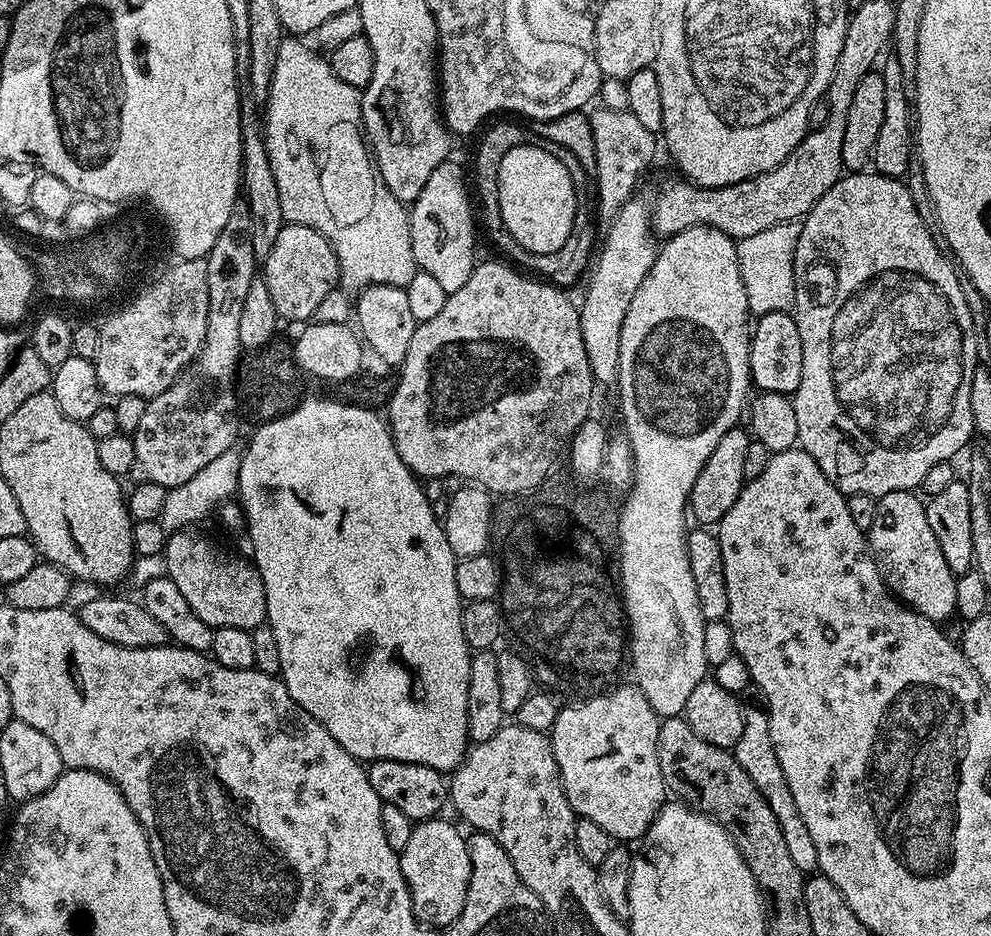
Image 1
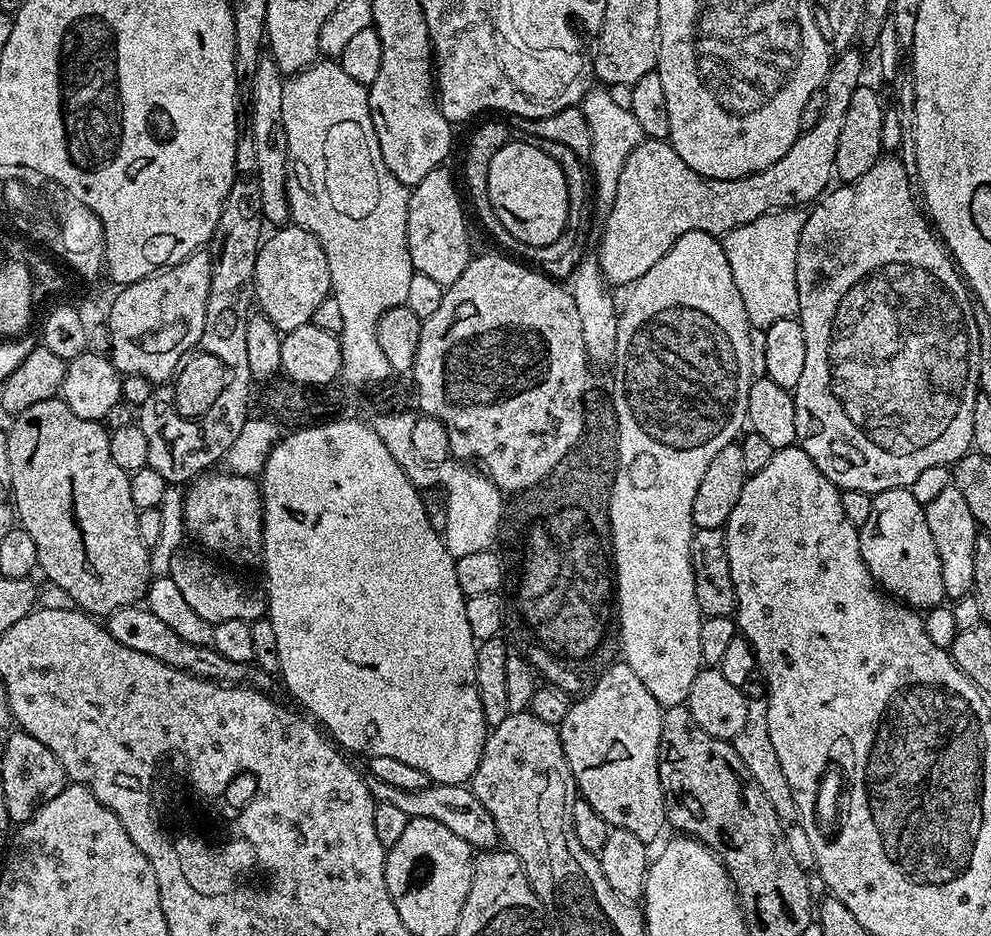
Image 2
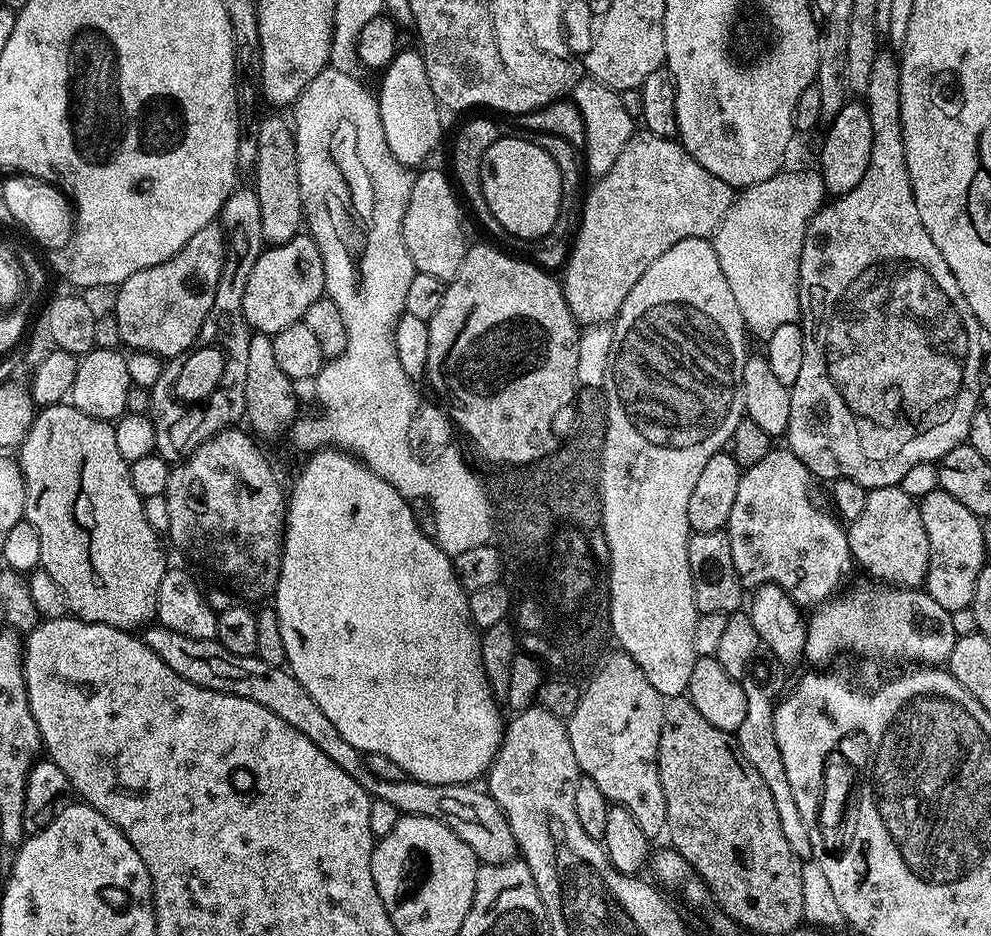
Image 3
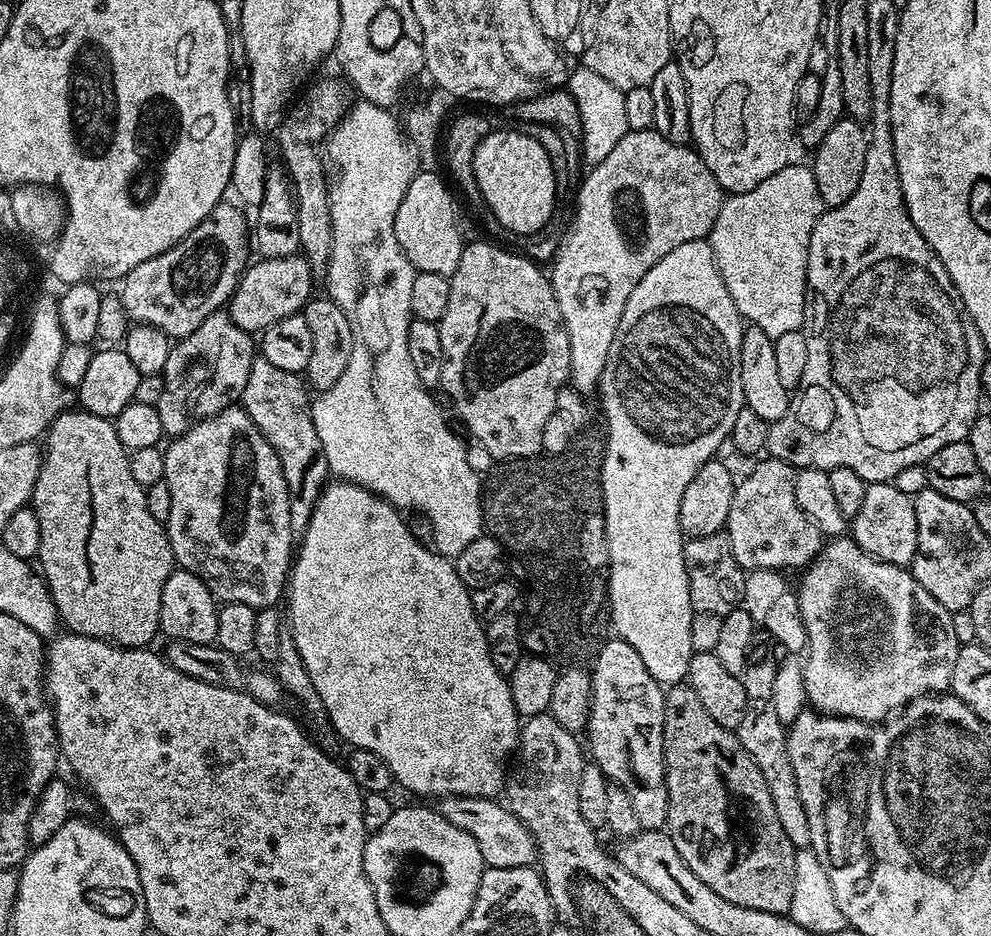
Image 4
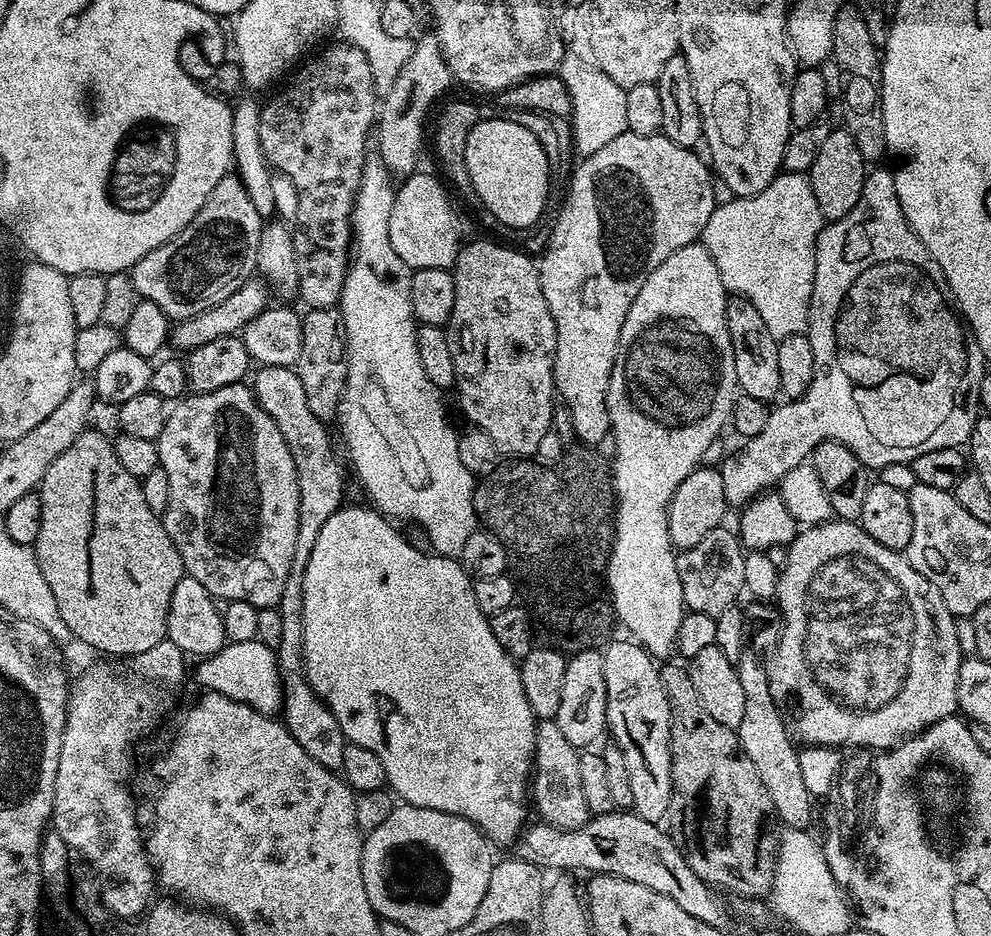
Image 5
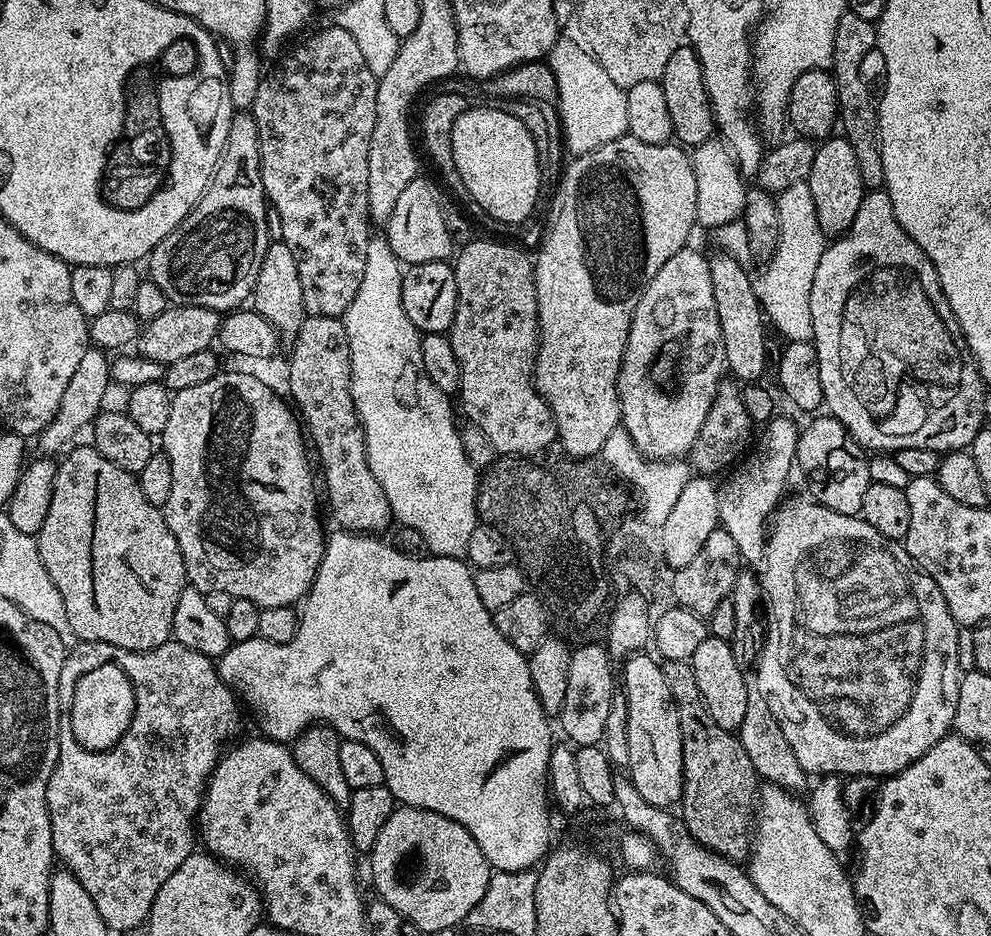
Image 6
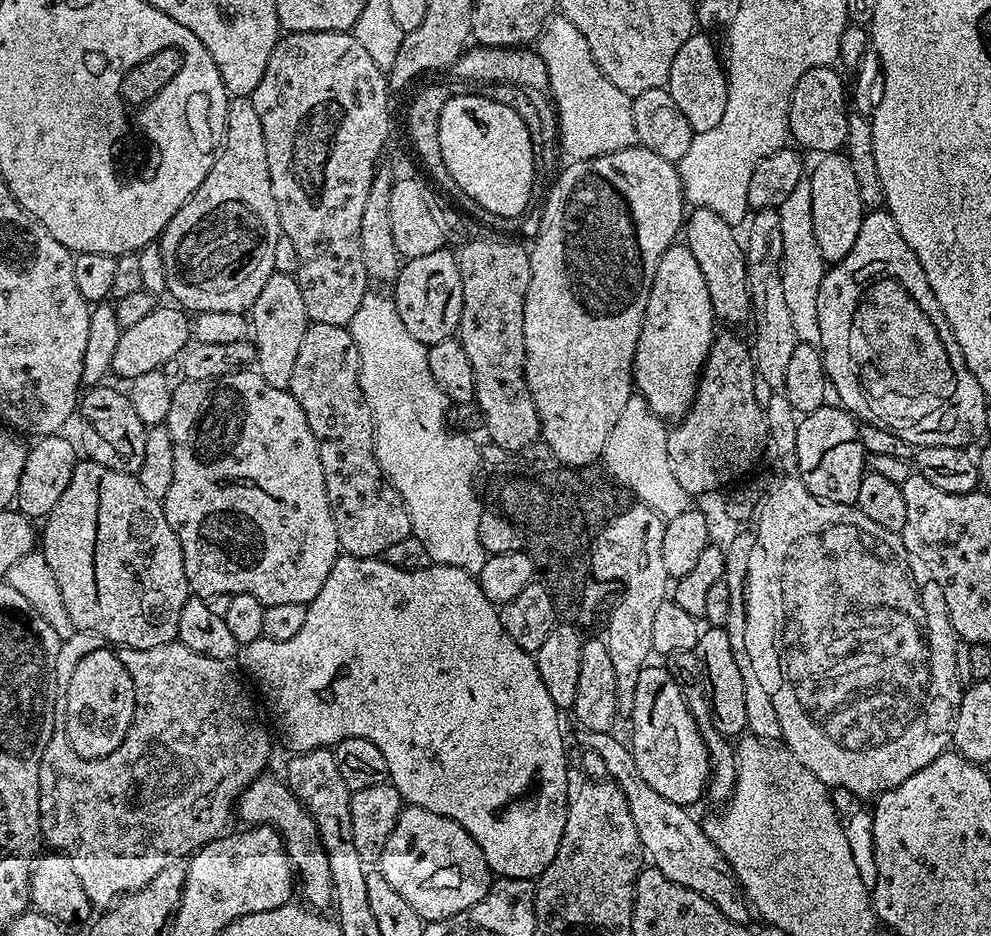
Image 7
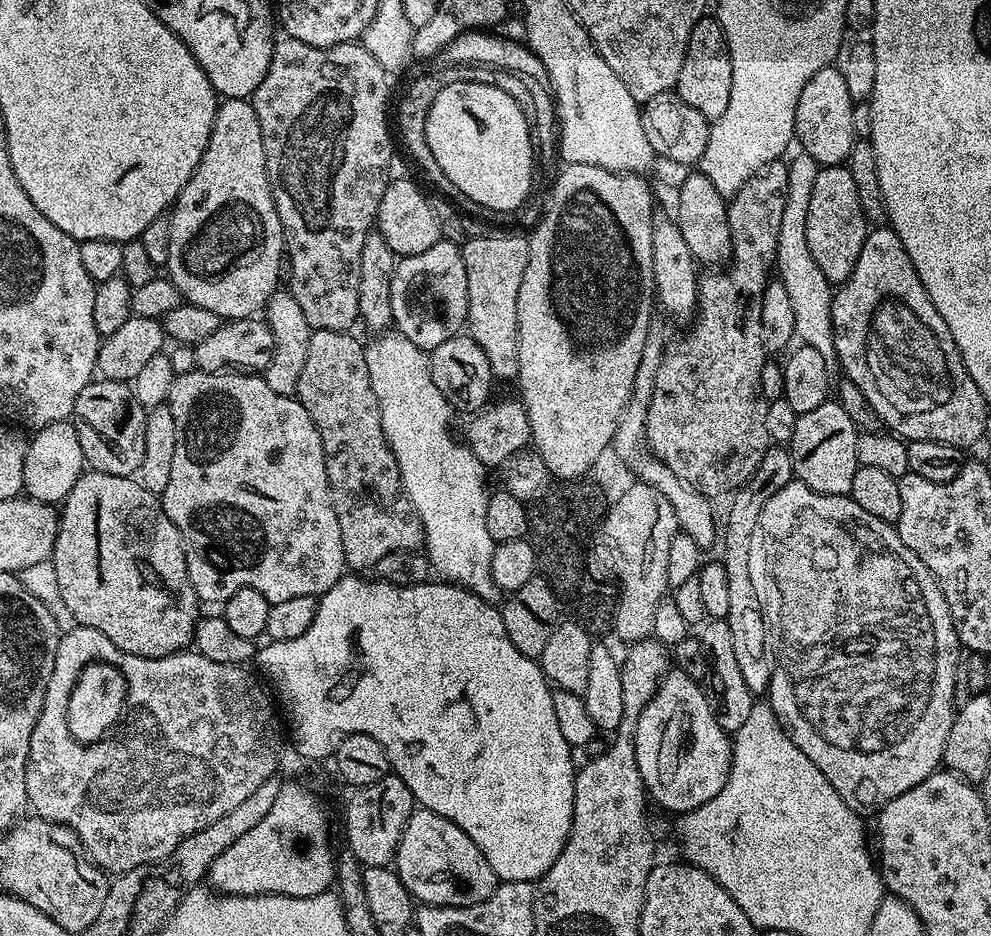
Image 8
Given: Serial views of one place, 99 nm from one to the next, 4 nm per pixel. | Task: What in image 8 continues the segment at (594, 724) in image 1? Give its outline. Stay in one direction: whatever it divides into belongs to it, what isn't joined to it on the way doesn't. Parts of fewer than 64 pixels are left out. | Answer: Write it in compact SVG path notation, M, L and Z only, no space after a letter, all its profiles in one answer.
M679 670L669 671L661 680L636 727L636 757L638 770L644 779L649 797L652 796L668 812L683 814L710 802L722 786L732 765L732 745L729 733L718 726L712 701L697 677Z

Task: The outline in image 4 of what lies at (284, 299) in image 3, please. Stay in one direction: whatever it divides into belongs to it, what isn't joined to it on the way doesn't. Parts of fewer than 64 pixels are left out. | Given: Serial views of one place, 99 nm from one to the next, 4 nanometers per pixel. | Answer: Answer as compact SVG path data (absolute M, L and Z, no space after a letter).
M300 254L269 260L257 259L249 263L236 283L236 289L232 291L232 299L226 305L229 318L243 332L263 334L270 326L274 326L274 322L297 315L313 299L312 275L313 267Z

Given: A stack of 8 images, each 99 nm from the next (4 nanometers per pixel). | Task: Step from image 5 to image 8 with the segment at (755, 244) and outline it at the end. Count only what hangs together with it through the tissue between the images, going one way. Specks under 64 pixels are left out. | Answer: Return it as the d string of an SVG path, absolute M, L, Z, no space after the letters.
M797 154L793 160L787 161L788 166L788 193L786 194L786 210L782 210L782 226L778 241L778 279L785 284L786 293L790 298L790 304L794 312L795 335L800 344L810 346L832 362L836 360L836 347L834 346L834 334L832 333L832 297L833 285L829 284L826 274L818 270L818 262L810 258L810 245L806 242L806 213L810 211L810 194L814 194L814 178L818 178L821 165L814 158Z

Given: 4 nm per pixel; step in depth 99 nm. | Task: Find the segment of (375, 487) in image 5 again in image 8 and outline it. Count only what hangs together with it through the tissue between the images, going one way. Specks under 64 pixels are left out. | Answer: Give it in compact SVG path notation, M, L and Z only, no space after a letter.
M380 334L375 337L376 340L366 348L366 366L370 370L370 386L374 386L374 394L380 403L380 413L382 414L382 430L388 439L388 445L392 447L394 458L398 462L398 470L400 477L404 483L404 492L410 498L410 502L414 506L414 510L418 514L418 518L424 527L424 543L426 555L431 561L431 571L439 577L441 581L449 584L456 584L459 588L465 588L471 592L477 593L481 598L489 602L496 602L501 599L502 593L500 587L494 582L492 571L490 570L490 558L496 549L496 541L490 538L490 533L486 531L486 501L484 501L484 493L489 487L481 487L481 483L486 479L486 467L474 456L468 448L467 443L460 442L456 444L456 440L452 437L452 432L448 429L448 412L450 413L450 405L448 399L442 394L442 390L438 390L438 386L434 386L434 378L430 374L430 366L428 365L429 353L425 349L414 346L414 342L410 342L410 338L399 334Z

